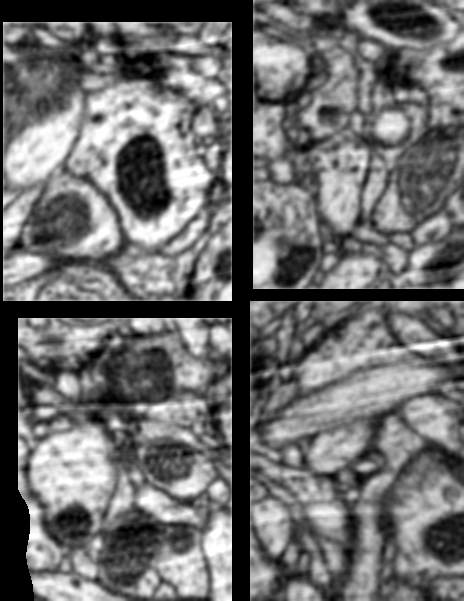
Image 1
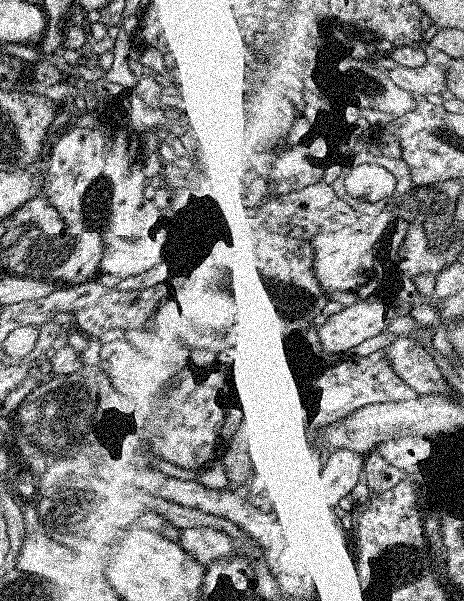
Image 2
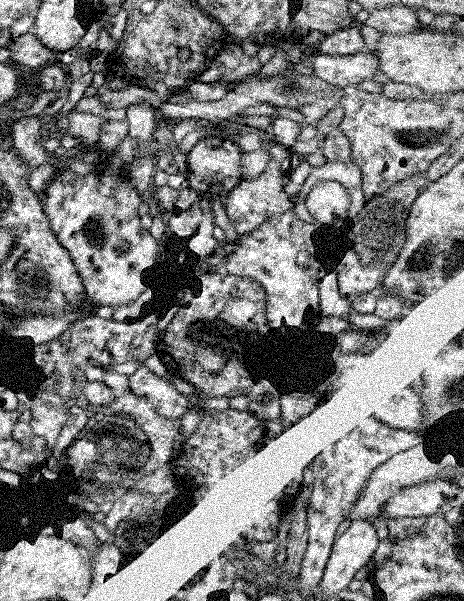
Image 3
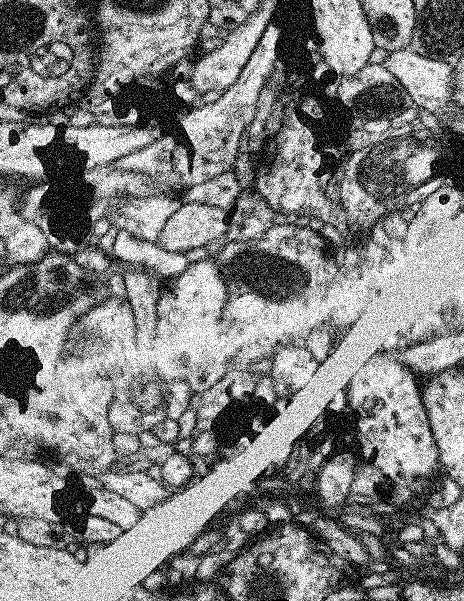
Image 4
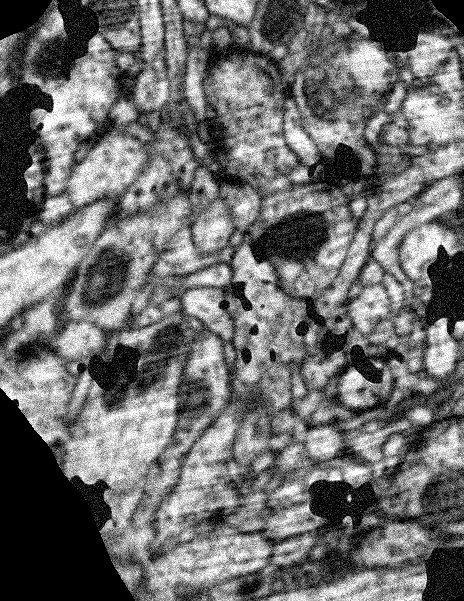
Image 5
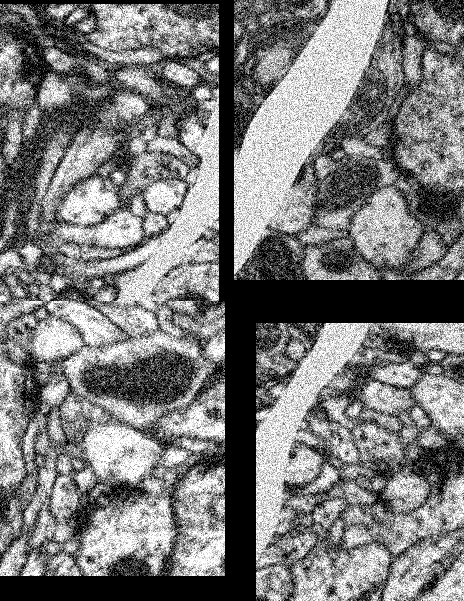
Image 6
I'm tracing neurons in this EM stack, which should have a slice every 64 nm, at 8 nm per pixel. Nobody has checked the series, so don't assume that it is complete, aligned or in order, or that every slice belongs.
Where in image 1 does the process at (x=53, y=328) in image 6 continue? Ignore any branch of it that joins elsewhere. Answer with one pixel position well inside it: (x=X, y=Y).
(x=354, y=273)

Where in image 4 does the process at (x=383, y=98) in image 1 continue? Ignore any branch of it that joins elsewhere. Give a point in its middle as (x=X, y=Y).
(x=125, y=417)

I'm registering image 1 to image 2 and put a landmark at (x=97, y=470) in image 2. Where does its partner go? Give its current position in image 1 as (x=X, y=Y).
(x=181, y=423)

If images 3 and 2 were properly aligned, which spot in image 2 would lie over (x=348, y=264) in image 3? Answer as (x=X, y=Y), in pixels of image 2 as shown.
(x=417, y=240)

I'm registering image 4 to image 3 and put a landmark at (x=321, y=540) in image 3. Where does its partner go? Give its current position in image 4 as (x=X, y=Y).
(x=243, y=89)

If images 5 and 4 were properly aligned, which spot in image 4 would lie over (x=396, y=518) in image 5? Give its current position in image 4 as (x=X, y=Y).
(x=215, y=592)

